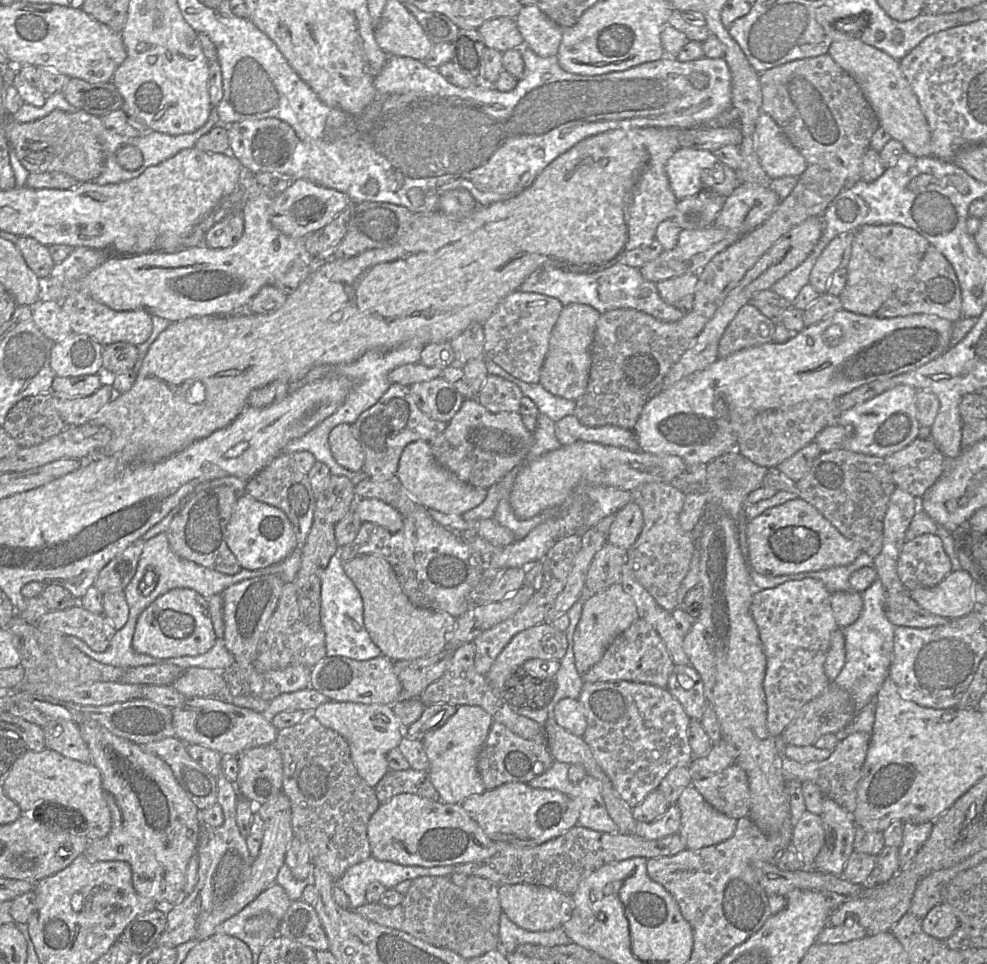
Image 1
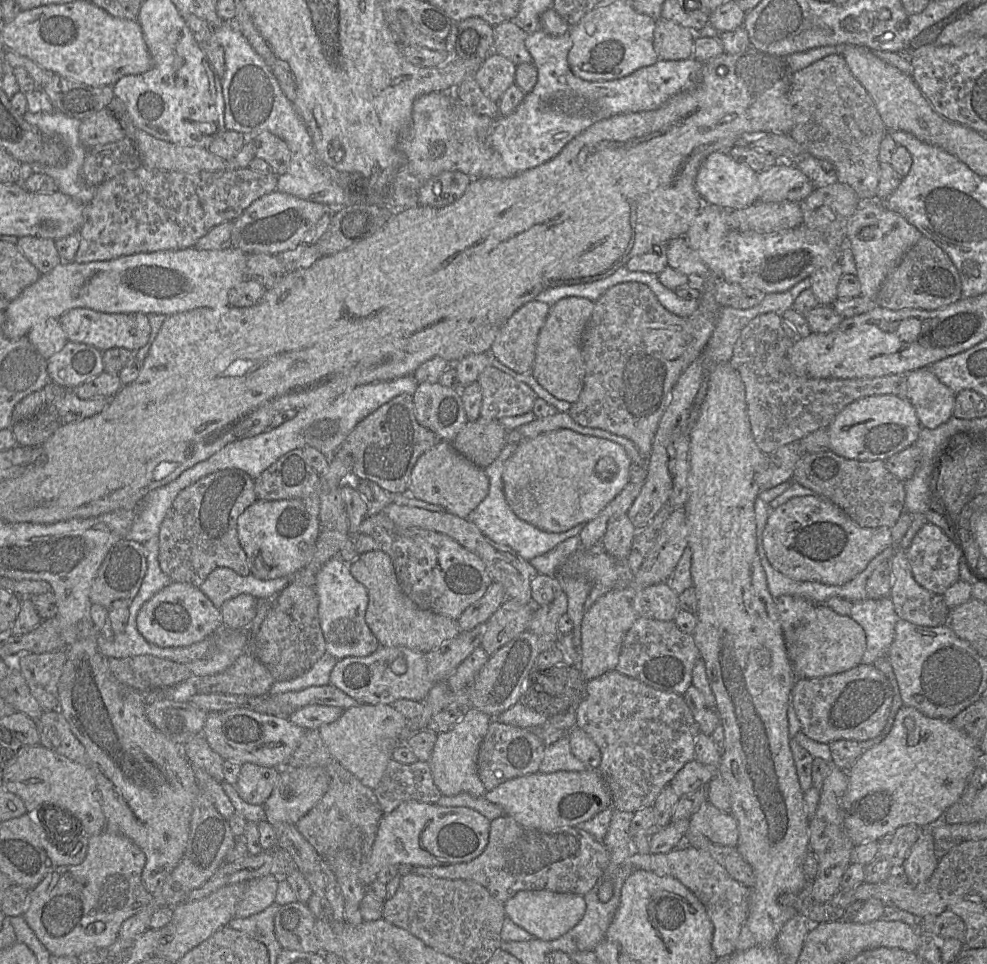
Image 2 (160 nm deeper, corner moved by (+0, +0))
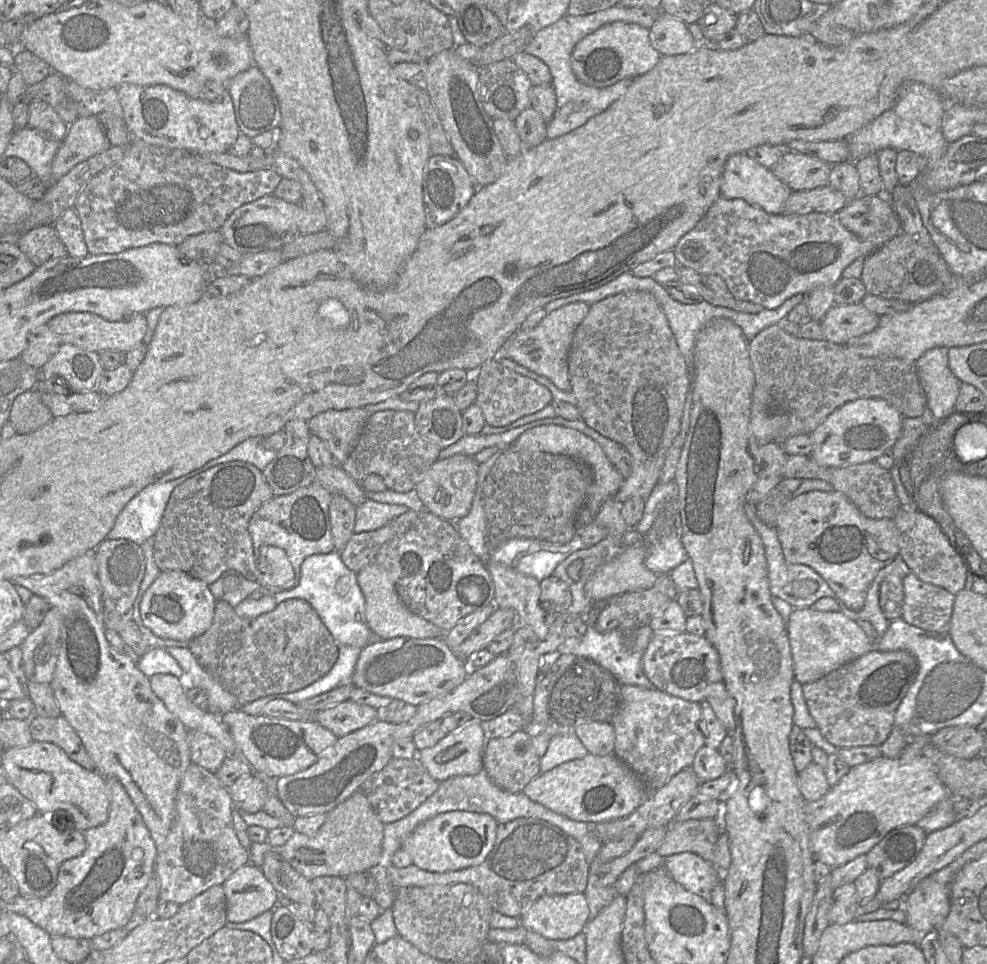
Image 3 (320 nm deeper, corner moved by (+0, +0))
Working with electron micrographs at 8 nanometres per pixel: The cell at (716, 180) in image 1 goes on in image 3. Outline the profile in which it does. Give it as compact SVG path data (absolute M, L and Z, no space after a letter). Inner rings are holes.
M745 153L734 154L725 162L720 185L720 195L725 198L743 199L769 214L784 214L785 203L792 192L771 169L765 168Z

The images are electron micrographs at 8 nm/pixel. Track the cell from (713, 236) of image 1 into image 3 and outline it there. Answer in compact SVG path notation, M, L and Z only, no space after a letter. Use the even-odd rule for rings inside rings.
M829 185L812 190L793 191L785 203L784 214L805 215L812 212L836 214L848 202L842 192Z

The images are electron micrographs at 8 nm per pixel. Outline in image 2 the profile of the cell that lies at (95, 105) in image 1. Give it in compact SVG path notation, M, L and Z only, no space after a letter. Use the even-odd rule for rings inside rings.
M58 75L41 88L55 111L77 120L84 120L107 108L114 98L112 86L90 87Z

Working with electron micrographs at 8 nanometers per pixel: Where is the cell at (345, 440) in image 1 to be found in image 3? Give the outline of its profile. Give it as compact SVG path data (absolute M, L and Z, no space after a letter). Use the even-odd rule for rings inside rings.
M313 481L310 485L299 488L290 494L274 496L263 503L251 516L248 524L248 532L252 540L255 564L257 562L259 548L267 545L276 546L284 550L293 568L294 579L285 585L278 585L281 586L279 587L280 592L281 588L289 590L297 585L300 579L301 564L306 557L314 554L327 554L334 550L329 518L329 505L332 496L333 495L320 484Z

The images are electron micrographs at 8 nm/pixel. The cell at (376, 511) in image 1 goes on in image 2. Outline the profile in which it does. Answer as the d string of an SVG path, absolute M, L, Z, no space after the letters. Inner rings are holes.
M393 502L385 506L381 512L385 513L394 524L400 528L427 529L451 537L464 548L476 554L483 561L492 580L500 583L504 587L507 599L515 600L522 604L533 604L531 583L539 573L529 561L521 557L512 548L496 543L488 538L469 519L460 518L448 512L437 513L418 507L401 506Z

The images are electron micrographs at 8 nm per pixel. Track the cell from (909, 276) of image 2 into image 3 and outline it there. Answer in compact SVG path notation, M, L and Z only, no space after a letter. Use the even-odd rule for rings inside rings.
M899 233L882 248L866 256L860 279L867 294L918 303L942 294L953 276L938 252L921 246L907 233Z

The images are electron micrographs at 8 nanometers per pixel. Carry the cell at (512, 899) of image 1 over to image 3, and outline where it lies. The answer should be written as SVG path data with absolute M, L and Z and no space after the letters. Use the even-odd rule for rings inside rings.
M584 893L544 896L519 918L520 926L549 941L574 938L585 932L589 906Z

